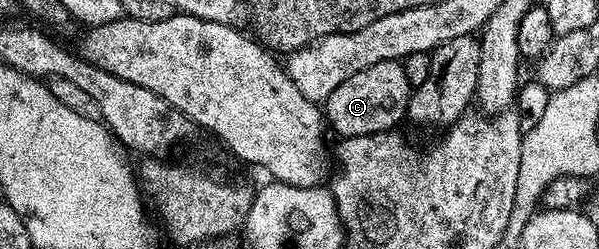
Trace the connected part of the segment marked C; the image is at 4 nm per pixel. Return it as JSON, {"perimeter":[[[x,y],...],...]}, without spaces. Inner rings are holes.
{"perimeter":[[[399,62],[376,63],[352,75],[352,79],[344,79],[344,83],[340,83],[340,87],[336,87],[336,91],[326,97],[324,117],[329,128],[331,125],[338,132],[339,138],[389,133],[404,121],[406,109],[410,106],[411,92],[408,75]]]}

